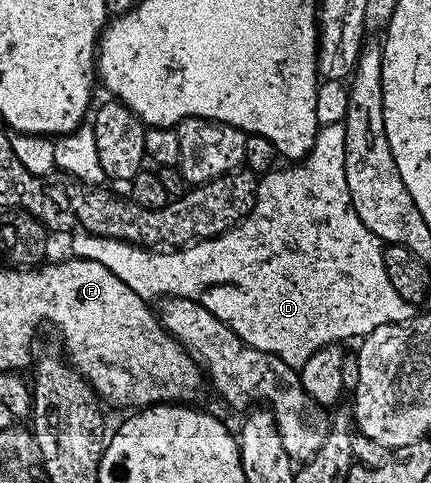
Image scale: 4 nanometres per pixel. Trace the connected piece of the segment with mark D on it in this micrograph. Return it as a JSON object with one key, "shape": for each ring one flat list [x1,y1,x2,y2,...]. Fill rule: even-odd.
{"shape":[[341,123,322,126,307,156,287,168,291,169,276,167,259,177,253,211,246,221,219,237,160,251,79,231,71,241,70,252,109,267,121,283,145,299,159,296,159,299,198,301,249,347,281,358,296,371,318,349,343,343,346,337,362,339,377,327,408,320,407,301,393,291,393,283,385,275,384,242,361,223,349,199,349,183,345,179,345,127]]}

